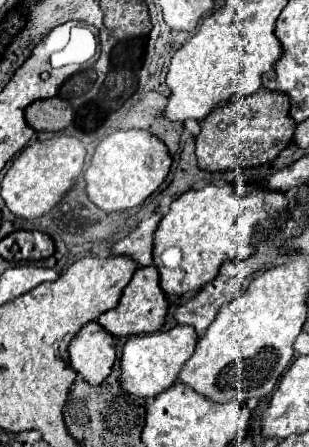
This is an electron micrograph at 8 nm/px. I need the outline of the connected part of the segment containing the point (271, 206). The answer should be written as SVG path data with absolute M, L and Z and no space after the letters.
M208 184L202 190L184 192L180 198L176 198L170 204L168 214L160 220L158 230L154 230L152 256L154 256L154 262L156 262L158 274L160 274L162 290L168 296L182 296L190 290L198 290L200 286L204 286L204 282L210 282L216 276L216 272L218 272L218 268L224 260L250 258L254 254L254 244L252 244L254 224L260 224L260 222L266 220L268 226L272 226L274 214L278 210L282 210L284 206L286 206L286 196L284 194L270 192L270 190L264 190L264 188L258 190L258 186L248 190L246 198L240 198L236 194L236 186L232 186L232 184L228 184L228 186Z

